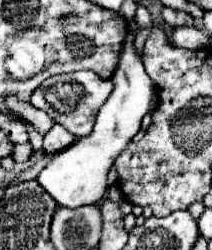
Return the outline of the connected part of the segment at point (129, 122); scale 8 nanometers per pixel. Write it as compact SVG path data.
M128 20L128 34L120 48L120 60L112 76L114 90L98 112L100 122L94 124L94 130L88 136L78 138L70 148L58 152L54 160L48 162L46 168L38 174L38 184L42 184L42 188L58 202L58 206L78 208L100 202L100 198L108 188L106 176L110 166L114 164L116 156L126 148L126 144L132 140L132 136L140 130L140 122L148 112L150 100L156 96L154 82L150 88L150 78L144 70L142 54L134 46L134 30L130 26L132 22L134 20Z

